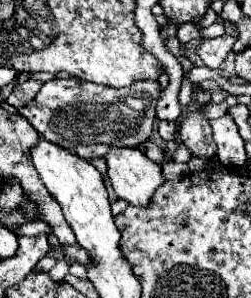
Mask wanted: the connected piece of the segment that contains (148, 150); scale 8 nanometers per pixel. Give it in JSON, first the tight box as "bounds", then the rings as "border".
{"bounds":[143,141,165,165],"border":[[[145,141],[143,145],[145,145],[145,155],[147,155],[149,159],[153,159],[153,161],[155,161],[155,163],[159,163],[159,165],[163,165],[163,163],[165,163],[163,149],[161,149],[161,147],[157,147],[153,141]]]}

